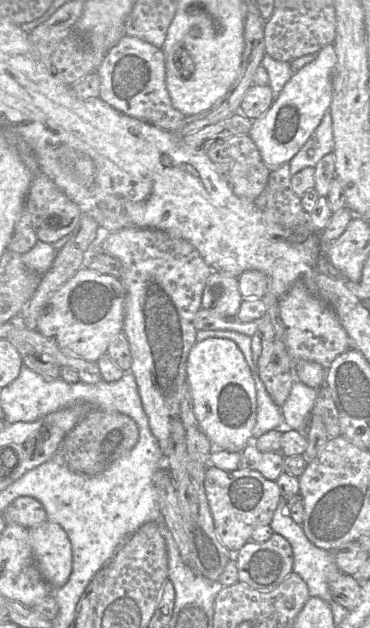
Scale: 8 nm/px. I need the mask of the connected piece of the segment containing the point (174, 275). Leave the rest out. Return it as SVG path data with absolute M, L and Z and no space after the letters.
M128 227L105 233L102 251L118 258L122 264L120 279L126 289L123 332L131 353L131 368L149 427L161 450L167 450L172 421L179 417L183 386L186 384L186 363L196 341L194 317L201 309L205 282L212 273L198 250L187 240L153 228Z

